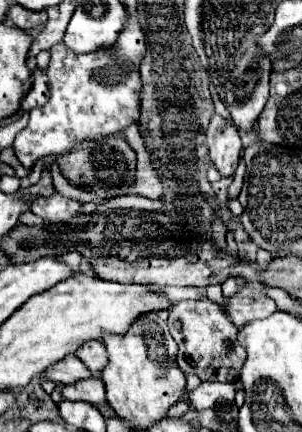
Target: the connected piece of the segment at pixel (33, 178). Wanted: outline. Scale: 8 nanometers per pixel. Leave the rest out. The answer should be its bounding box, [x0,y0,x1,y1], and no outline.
[20,156,56,188]

